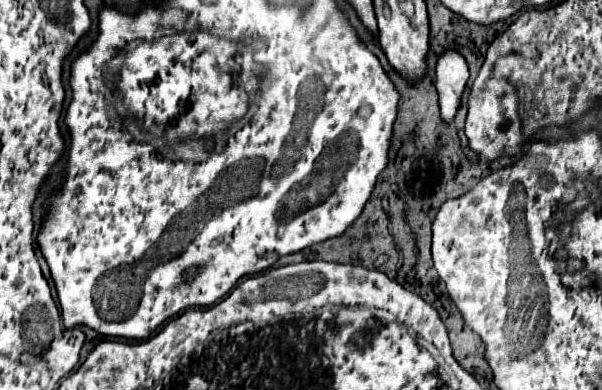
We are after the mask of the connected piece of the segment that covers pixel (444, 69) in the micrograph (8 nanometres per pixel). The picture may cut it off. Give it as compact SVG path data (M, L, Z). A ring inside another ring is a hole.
M448 51L438 59L436 65L436 89L440 95L440 111L442 121L452 125L456 111L460 107L460 99L468 81L468 65L460 53Z

